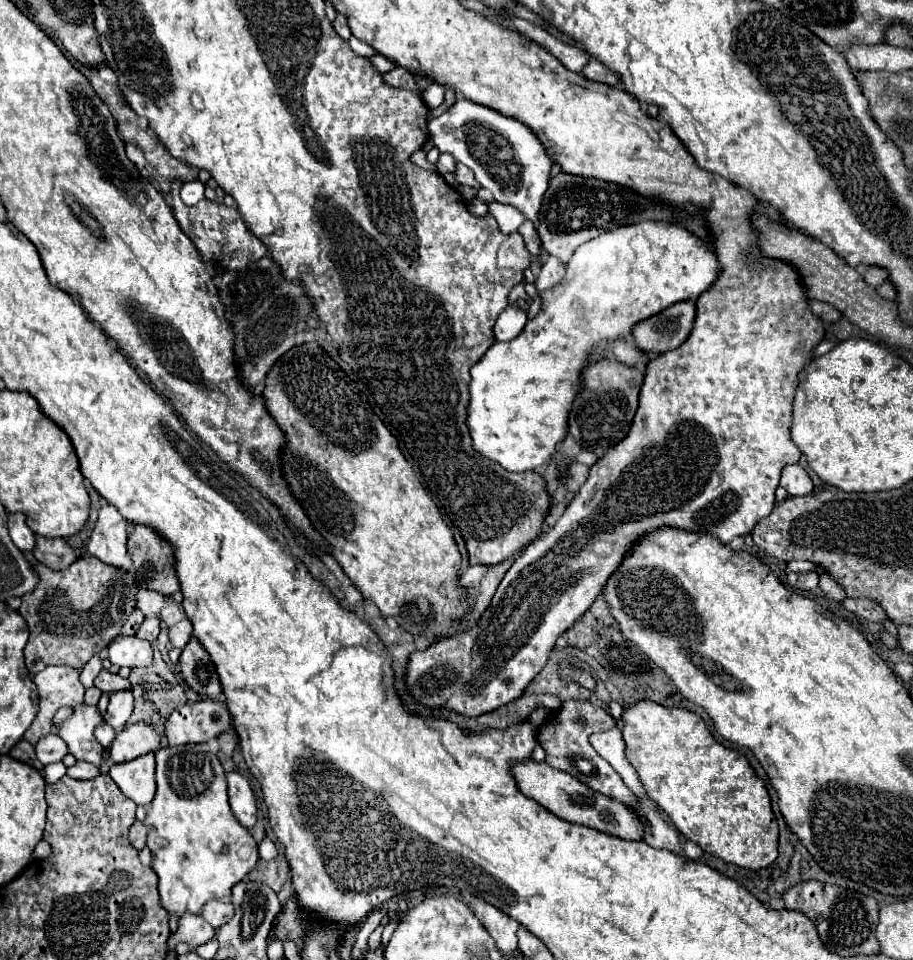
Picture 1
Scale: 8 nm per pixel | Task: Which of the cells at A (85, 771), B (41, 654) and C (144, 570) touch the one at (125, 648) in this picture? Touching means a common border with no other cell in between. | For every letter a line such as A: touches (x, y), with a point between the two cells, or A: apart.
A: apart
B: touches (111, 641)
C: apart

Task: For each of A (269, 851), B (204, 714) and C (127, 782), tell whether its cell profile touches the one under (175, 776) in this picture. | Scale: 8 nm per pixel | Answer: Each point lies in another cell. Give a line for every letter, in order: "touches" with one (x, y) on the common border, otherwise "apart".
A: touches (257, 850)
B: touches (186, 744)
C: touches (155, 781)

